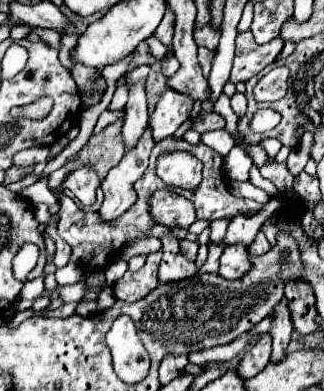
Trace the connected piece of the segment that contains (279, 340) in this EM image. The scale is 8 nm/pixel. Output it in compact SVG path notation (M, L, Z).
M279 303L273 309L275 321L271 327L271 335L273 335L273 353L271 353L271 363L277 363L279 359L285 359L287 353L287 345L291 341L291 333L293 333L293 325L291 325L291 315L285 303Z

